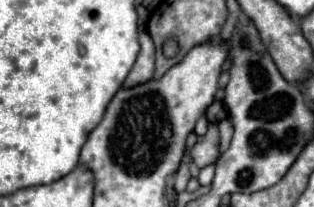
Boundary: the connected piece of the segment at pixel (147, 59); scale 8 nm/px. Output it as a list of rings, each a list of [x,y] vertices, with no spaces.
[[[142,31],[140,33],[140,53],[138,53],[138,59],[136,59],[132,71],[128,73],[128,77],[124,81],[124,87],[132,89],[136,85],[142,85],[152,79],[152,73],[154,73],[154,43],[148,37],[148,33]]]

